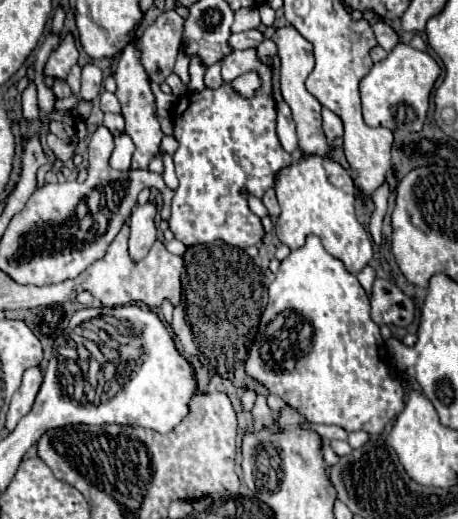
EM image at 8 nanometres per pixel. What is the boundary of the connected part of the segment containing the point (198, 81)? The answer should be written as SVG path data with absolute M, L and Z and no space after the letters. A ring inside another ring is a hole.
M197 55L191 57L191 61L189 61L189 77L191 77L189 85L195 85L195 91L205 89L205 85L203 85L205 71L207 71L207 65L201 61L201 57L197 57Z

